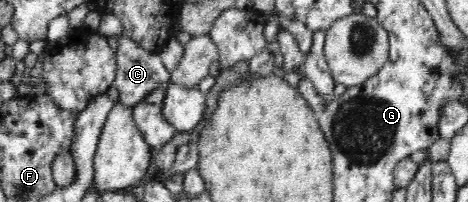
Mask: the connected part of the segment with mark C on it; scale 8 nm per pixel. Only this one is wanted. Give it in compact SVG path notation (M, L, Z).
M120 34L117 40L117 70L113 83L119 92L118 101L132 108L141 103L156 87L169 83L170 72L158 54L144 52L124 34Z

